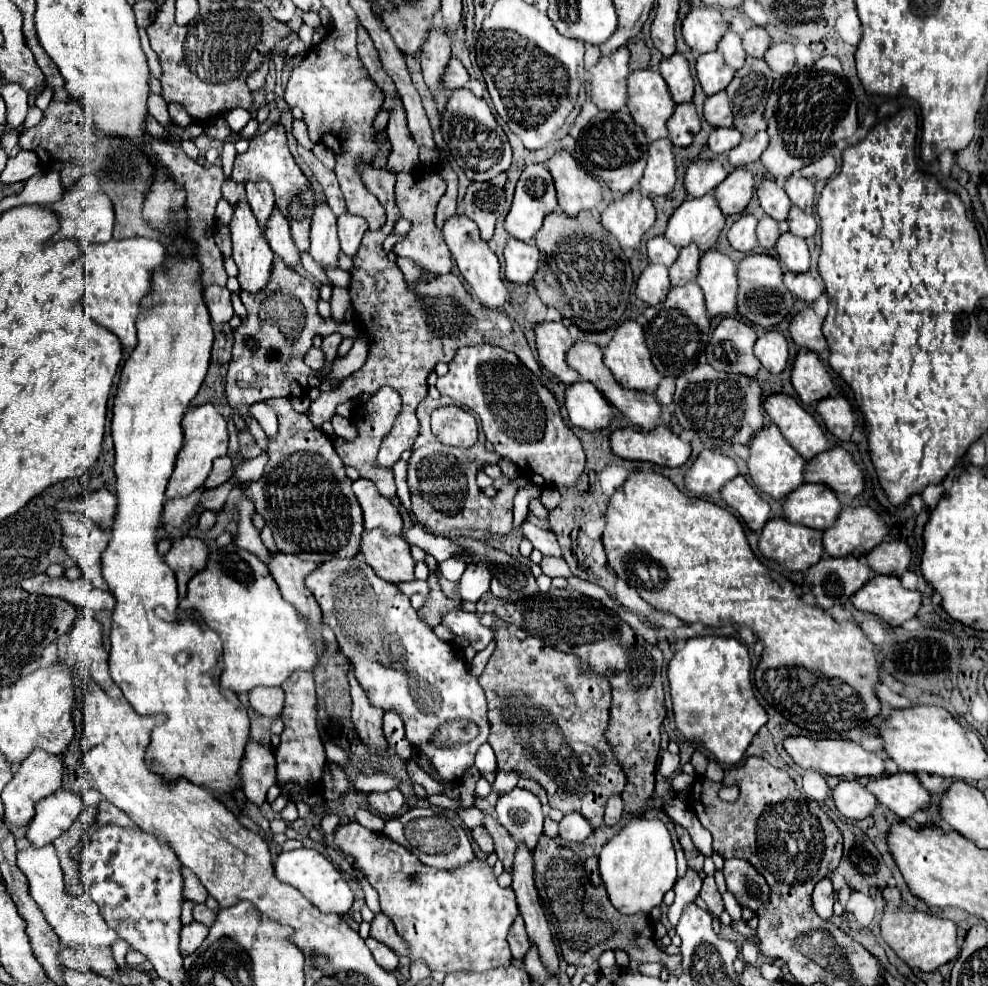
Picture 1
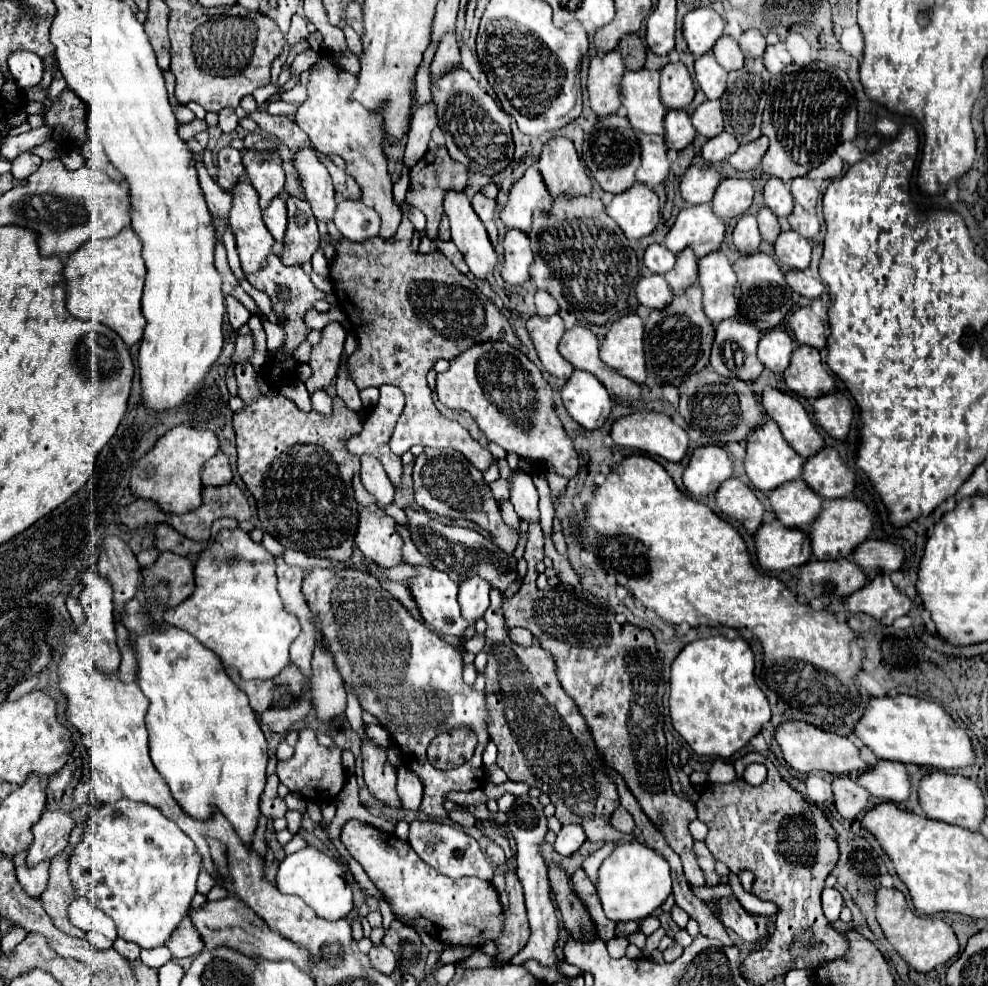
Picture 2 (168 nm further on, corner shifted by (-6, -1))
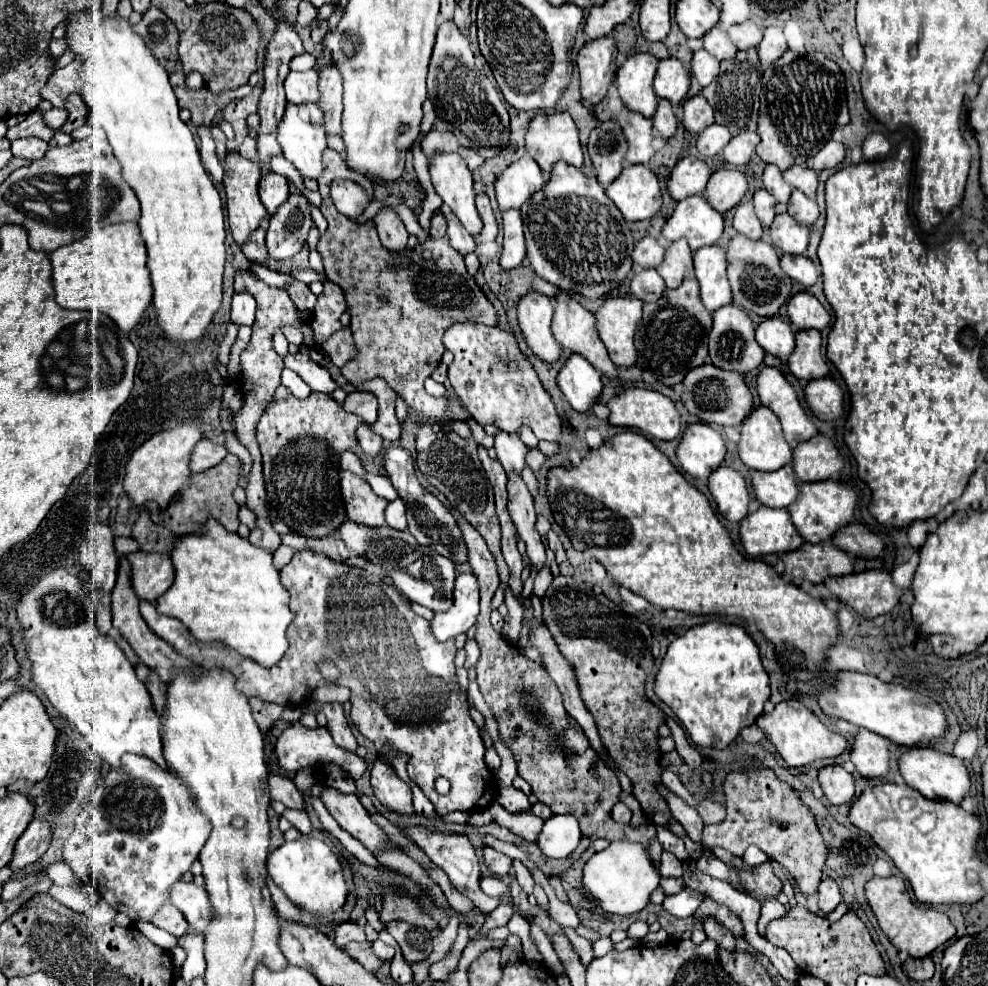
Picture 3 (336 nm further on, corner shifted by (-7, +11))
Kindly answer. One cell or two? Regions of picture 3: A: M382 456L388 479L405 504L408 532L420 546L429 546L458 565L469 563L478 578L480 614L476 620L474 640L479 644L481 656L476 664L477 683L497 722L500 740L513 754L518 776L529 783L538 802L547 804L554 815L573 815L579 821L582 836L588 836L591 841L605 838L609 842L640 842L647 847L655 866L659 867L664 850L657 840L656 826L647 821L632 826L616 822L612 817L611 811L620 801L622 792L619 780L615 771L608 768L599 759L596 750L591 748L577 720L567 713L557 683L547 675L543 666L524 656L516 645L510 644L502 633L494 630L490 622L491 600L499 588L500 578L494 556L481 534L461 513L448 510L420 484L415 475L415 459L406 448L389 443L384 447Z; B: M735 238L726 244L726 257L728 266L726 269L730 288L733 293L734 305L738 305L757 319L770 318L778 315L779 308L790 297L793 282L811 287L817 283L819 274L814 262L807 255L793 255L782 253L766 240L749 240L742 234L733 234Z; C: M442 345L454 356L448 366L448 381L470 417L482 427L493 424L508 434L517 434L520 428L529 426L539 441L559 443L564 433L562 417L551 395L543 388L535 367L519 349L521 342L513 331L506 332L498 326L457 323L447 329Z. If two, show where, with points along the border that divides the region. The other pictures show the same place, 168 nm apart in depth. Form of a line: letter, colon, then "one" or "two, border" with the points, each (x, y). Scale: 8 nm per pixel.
A: two, border (452, 512), (461, 528), (468, 562)
B: two, border (781, 254), (779, 256), (779, 265), (792, 282)
C: one

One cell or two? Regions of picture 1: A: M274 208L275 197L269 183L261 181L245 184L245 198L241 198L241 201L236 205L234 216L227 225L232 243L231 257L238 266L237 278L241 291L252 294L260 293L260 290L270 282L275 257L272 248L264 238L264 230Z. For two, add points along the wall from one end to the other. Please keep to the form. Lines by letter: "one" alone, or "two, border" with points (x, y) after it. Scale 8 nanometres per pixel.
A: two, border (245, 198), (254, 217), (263, 235)

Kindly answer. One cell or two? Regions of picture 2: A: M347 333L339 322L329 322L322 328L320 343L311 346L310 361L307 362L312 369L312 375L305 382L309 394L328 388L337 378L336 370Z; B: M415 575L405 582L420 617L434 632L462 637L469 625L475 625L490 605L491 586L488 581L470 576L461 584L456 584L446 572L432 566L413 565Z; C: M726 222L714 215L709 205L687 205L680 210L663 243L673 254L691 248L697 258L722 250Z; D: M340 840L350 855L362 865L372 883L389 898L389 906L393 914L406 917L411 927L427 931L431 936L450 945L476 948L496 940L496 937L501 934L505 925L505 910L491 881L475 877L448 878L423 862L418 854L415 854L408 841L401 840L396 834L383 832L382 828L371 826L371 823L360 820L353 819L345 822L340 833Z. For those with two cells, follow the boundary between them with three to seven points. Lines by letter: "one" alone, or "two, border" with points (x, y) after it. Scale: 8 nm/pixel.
A: one
B: two, border (459, 585), (456, 598), (460, 614), (469, 624)
C: one
D: one

